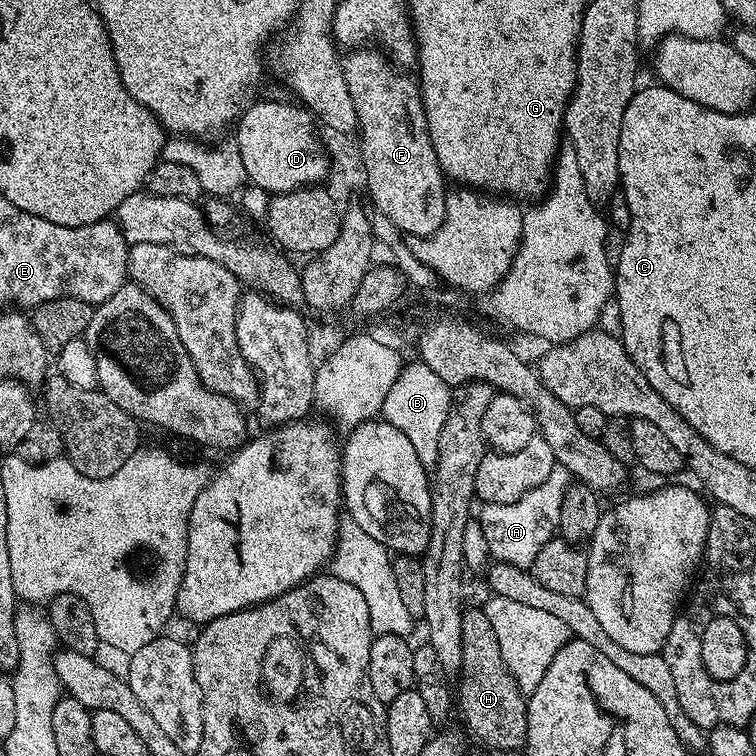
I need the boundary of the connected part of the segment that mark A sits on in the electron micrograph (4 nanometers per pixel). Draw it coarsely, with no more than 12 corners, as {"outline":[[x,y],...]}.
{"outline":[[570,477],[484,504],[493,561],[528,568],[557,535]]}

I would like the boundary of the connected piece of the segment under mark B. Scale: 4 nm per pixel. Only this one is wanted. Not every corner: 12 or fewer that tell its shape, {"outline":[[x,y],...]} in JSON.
{"outline":[[423,360],[401,367],[382,420],[406,434],[425,468],[452,388]]}

